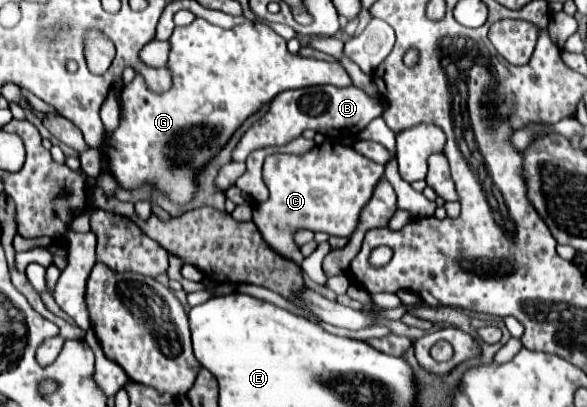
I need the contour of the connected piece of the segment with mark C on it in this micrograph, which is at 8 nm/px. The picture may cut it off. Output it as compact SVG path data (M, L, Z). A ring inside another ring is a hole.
M323 142L303 156L269 154L263 164L263 180L271 196L253 208L253 222L263 240L277 250L279 256L301 264L303 254L293 242L293 234L299 228L307 228L311 232L349 238L357 226L361 208L369 202L383 172L377 162L339 142Z

